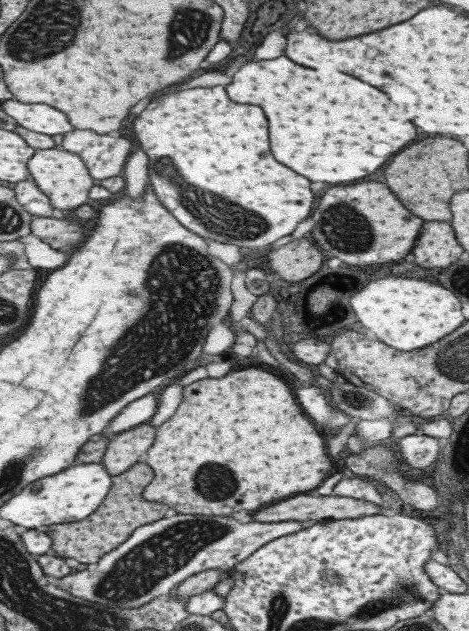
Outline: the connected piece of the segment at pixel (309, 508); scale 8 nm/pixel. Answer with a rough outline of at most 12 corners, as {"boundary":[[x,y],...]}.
{"boundary":[[295,495],[256,522],[330,521],[382,513],[350,497]]}

